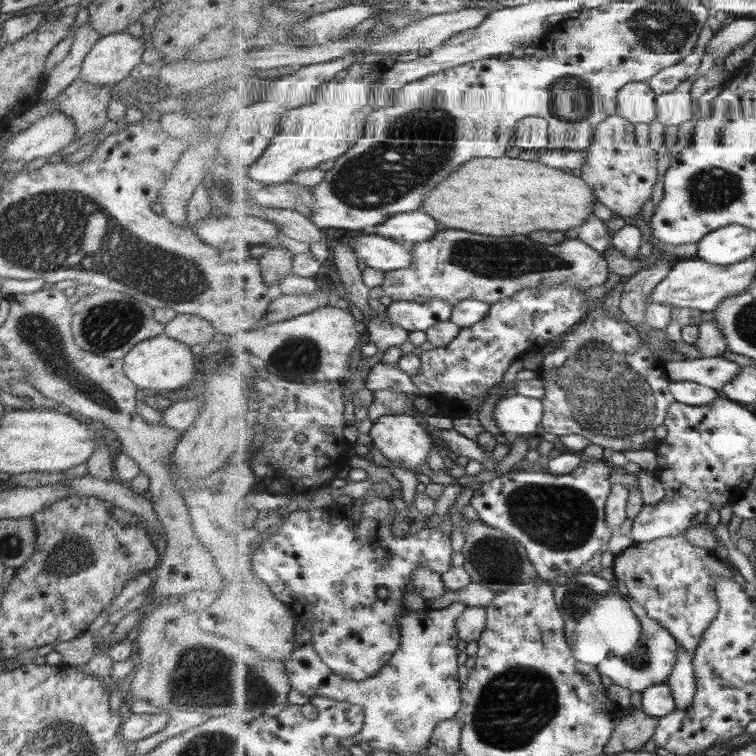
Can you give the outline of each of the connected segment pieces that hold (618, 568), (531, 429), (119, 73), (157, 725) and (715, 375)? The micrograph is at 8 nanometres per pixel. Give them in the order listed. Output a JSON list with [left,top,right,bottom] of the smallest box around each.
[[612,535,733,652],[493,394,543,437],[78,32,147,86],[119,713,168,741],[666,356,743,392]]

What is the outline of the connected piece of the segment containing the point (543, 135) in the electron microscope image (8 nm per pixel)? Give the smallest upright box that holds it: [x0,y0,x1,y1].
[515,117,551,152]

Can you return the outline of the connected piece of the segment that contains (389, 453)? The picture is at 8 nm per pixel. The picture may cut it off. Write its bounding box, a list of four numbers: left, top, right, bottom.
[369,414,433,473]

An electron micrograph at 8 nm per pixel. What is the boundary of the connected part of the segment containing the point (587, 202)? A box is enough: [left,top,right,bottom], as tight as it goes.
[420,157,596,237]

